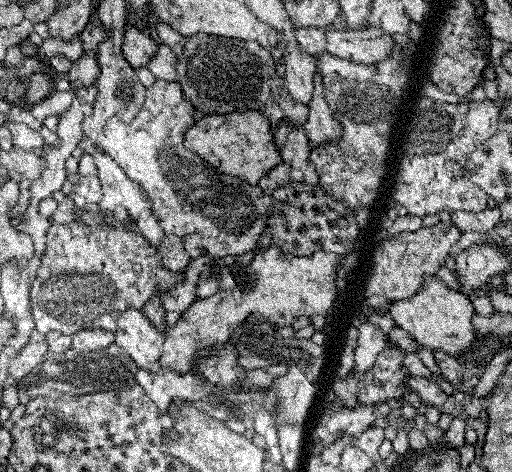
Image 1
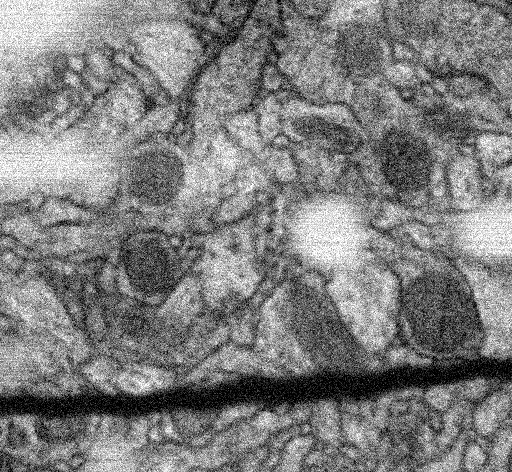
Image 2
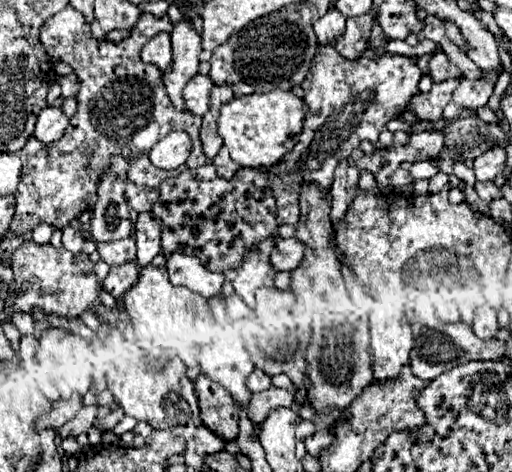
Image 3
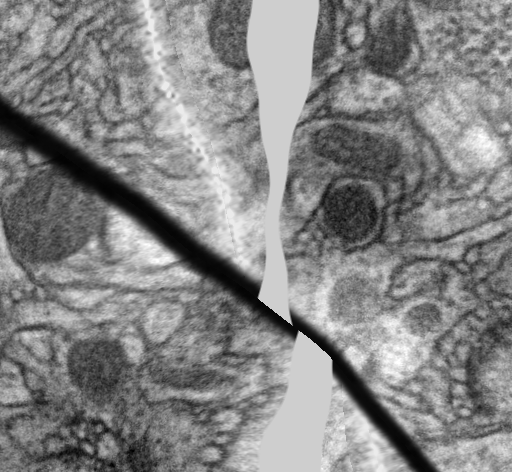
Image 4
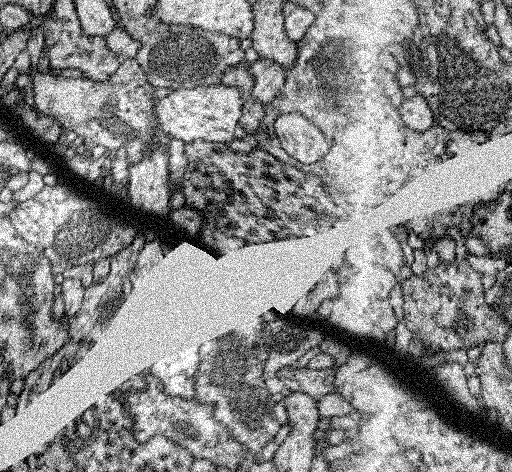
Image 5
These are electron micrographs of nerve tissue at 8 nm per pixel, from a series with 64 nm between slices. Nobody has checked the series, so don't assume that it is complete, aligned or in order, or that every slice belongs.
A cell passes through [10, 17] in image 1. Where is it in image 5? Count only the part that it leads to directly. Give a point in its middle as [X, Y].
[11, 18]

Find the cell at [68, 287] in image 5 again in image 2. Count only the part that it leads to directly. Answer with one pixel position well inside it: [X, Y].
[137, 436]

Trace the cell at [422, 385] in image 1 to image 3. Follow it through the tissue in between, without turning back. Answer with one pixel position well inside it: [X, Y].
[86, 416]

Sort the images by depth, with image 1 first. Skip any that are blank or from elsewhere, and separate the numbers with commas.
1, 2, 4, 3, 5

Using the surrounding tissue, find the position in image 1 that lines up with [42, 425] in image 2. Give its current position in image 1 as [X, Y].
[53, 448]

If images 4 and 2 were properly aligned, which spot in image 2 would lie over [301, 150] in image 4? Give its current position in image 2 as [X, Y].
[195, 337]

